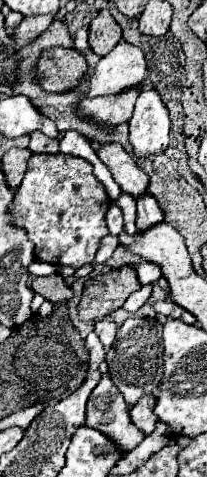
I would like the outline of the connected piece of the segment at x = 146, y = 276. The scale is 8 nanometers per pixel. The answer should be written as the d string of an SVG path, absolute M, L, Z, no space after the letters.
M138 263L138 265L134 265L134 267L136 267L136 271L138 271L138 277L140 277L140 283L142 283L142 285L152 285L152 283L156 283L156 281L162 277L160 265Z

